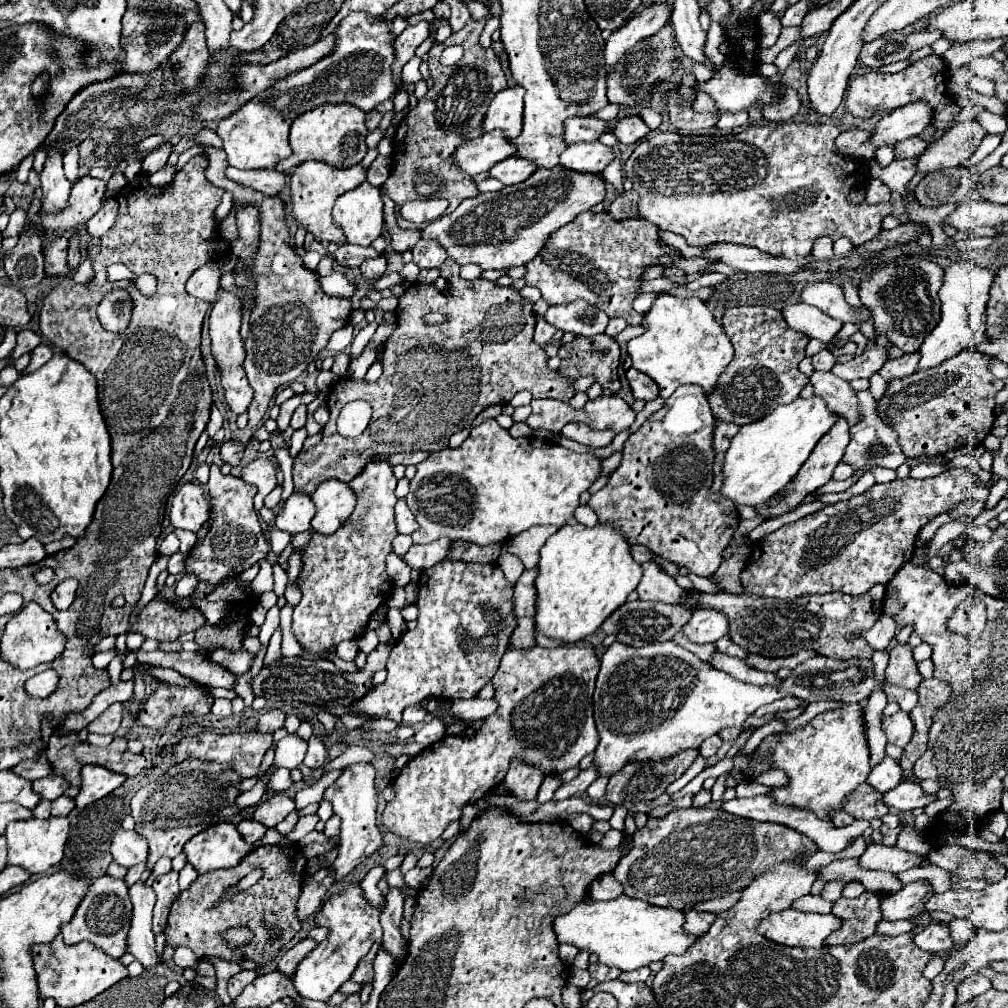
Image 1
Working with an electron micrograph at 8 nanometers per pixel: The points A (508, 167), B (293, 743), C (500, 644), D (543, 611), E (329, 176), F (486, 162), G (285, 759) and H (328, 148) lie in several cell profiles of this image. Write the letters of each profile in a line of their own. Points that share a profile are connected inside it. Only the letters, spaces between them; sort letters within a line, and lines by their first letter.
A
B G
C
D
E
F
H

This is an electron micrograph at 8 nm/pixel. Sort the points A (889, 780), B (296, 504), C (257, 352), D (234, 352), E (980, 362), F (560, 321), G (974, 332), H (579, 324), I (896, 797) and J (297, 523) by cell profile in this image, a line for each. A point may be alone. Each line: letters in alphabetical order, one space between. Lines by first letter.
A
B J
C
D
E
F H
G
I

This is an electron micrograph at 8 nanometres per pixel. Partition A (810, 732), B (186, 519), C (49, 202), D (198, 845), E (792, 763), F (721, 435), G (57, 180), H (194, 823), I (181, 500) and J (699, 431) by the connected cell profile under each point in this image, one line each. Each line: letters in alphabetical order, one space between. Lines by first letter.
A E
B I
C G
D
F
H
J

